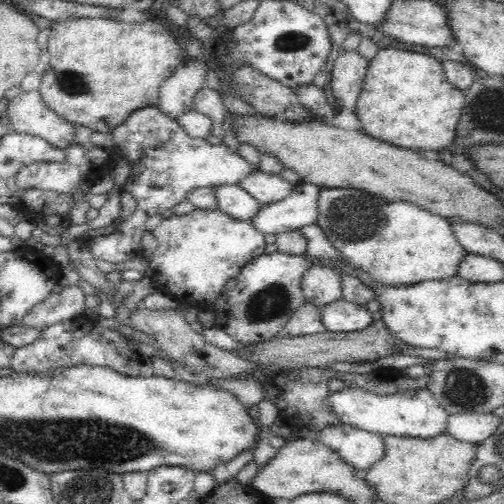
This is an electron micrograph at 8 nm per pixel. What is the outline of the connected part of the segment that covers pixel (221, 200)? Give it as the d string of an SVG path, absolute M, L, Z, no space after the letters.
M218 184L214 186L216 208L232 218L242 221L252 220L252 216L260 210L261 204L237 184Z

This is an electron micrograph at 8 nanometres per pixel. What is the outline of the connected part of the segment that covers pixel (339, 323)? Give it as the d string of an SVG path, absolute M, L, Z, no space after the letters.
M339 299L321 308L322 323L328 332L355 332L373 322L370 312L362 305Z

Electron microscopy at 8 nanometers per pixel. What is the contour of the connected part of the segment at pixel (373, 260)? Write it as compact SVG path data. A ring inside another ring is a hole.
M320 187L318 218L314 223L348 263L386 286L408 286L456 276L458 264L467 254L445 218L410 202L390 202L366 190Z

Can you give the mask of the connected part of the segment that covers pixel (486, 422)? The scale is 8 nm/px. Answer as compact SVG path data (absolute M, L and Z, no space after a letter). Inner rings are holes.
M478 412L447 414L445 434L464 443L478 443L491 436L499 426L500 417Z

